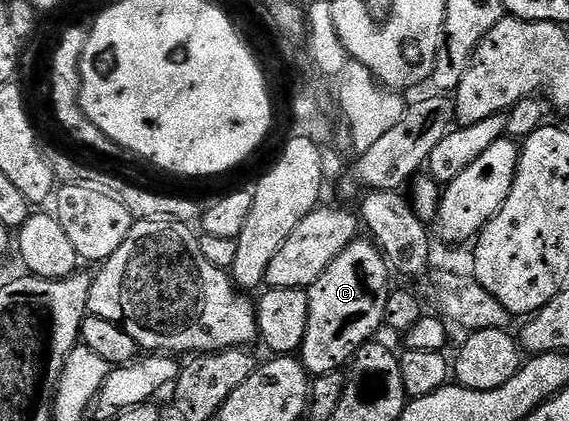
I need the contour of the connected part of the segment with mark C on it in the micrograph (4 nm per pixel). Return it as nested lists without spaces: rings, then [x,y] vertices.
[[[359,238],[320,274],[310,289],[308,330],[300,349],[302,365],[311,377],[345,369],[365,344],[371,343],[383,327],[384,306],[392,285],[392,269],[378,248],[369,239]]]

